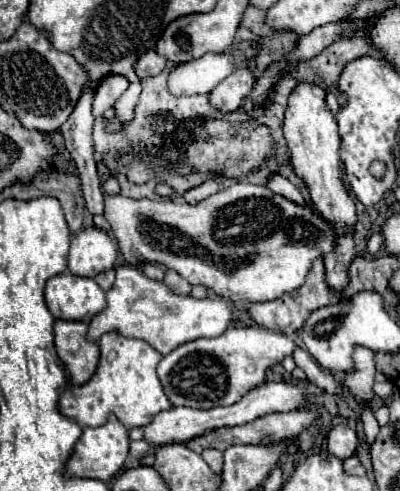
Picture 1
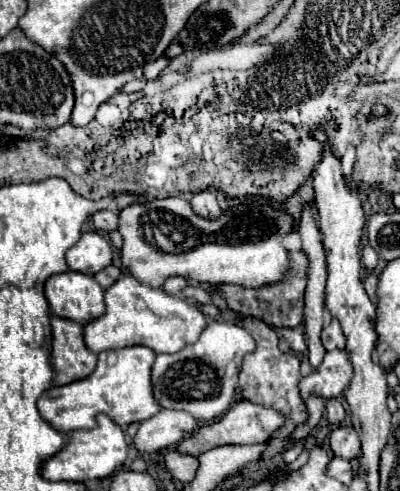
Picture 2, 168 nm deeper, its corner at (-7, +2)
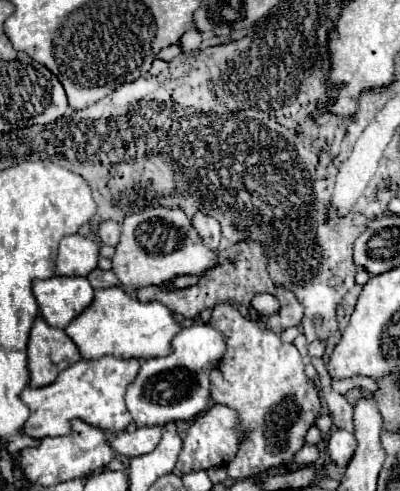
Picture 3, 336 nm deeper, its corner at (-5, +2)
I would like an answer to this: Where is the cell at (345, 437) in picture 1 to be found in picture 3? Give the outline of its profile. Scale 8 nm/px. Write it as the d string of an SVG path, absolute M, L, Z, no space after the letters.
M336 429L330 439L328 439L328 455L330 459L340 465L340 467L346 467L350 457L354 455L354 449L356 449L356 439L352 433L348 431L342 431L342 429Z

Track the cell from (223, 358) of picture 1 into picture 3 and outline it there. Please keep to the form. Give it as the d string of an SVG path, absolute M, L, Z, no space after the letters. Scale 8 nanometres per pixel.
M192 323L172 341L174 351L168 357L142 361L140 373L126 391L126 407L138 427L192 421L210 409L210 373L218 369L226 353L226 337L210 323Z

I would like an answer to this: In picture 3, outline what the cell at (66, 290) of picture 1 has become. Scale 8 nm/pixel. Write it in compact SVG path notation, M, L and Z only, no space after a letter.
M86 277L34 279L32 291L46 323L60 329L68 327L94 299L94 289Z

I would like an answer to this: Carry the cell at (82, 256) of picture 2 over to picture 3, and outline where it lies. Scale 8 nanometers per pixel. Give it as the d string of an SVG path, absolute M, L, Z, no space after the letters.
M68 235L60 241L56 273L58 275L88 275L98 267L98 243L90 237Z

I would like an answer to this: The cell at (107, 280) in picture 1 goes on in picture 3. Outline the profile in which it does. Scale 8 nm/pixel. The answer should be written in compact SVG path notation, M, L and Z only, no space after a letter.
M94 269L88 273L86 277L90 281L90 285L94 289L102 289L102 287L114 287L114 285L120 285L118 277L112 273L112 271L102 271L102 269Z

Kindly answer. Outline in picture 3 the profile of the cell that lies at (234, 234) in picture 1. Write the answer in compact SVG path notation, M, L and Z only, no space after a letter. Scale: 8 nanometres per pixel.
M150 207L140 213L126 215L122 221L122 235L112 259L112 271L120 279L122 287L130 293L138 287L162 285L178 275L202 277L206 271L218 267L220 249L204 245L194 225L182 211L182 207Z

